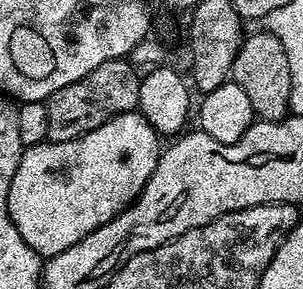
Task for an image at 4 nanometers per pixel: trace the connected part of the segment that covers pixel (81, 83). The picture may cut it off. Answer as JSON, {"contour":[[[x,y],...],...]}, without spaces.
{"contour":[[[127,57],[115,58],[106,64],[98,64],[94,72],[82,76],[82,80],[74,80],[74,84],[66,84],[66,88],[58,88],[46,100],[50,128],[47,141],[65,142],[80,138],[86,132],[94,132],[106,120],[119,114],[133,113],[140,104],[141,75],[136,74],[134,67],[128,63]]]}

